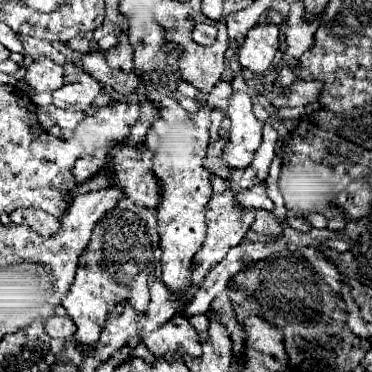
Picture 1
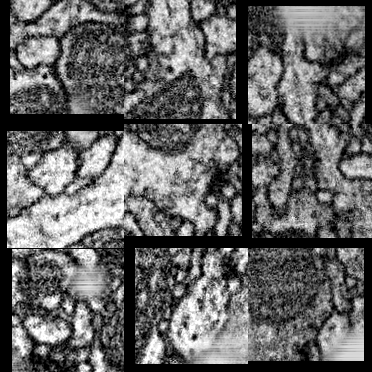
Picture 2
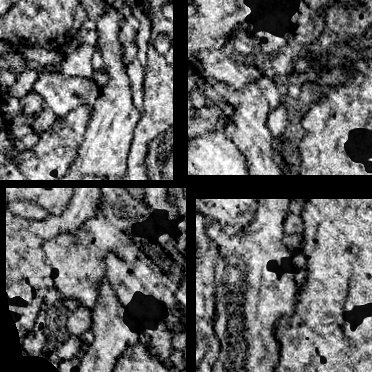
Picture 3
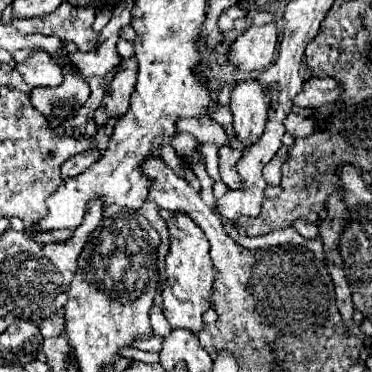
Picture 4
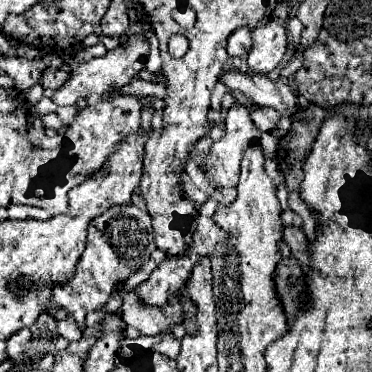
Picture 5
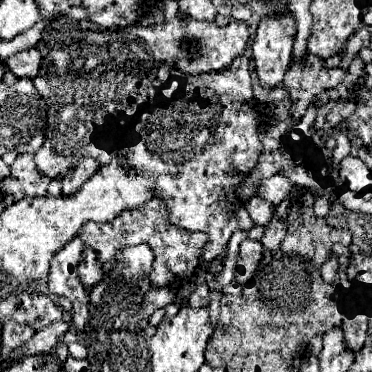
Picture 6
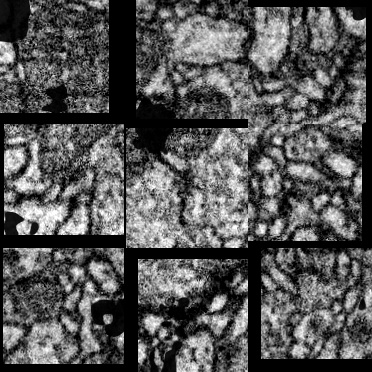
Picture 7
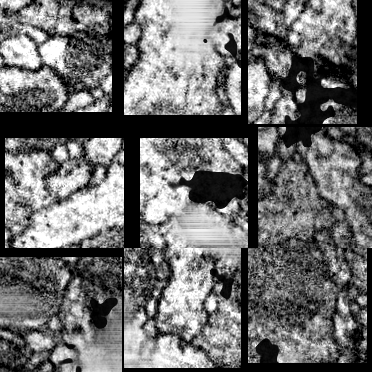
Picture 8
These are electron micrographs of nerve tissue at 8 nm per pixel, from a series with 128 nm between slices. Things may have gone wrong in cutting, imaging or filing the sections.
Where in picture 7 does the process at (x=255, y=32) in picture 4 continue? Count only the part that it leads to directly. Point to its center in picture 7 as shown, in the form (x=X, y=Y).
(x=83, y=74)

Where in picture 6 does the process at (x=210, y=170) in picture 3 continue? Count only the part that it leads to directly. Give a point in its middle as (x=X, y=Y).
(x=272, y=50)

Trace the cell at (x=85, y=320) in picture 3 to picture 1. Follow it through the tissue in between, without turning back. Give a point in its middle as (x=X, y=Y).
(x=57, y=327)

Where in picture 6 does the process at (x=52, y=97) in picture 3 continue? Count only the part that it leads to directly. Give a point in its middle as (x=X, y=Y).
(x=25, y=65)

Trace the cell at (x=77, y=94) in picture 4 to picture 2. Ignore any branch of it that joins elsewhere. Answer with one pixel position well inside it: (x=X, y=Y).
(x=29, y=104)

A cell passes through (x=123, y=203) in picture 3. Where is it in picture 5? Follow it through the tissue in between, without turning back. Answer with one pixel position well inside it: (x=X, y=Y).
(x=120, y=242)

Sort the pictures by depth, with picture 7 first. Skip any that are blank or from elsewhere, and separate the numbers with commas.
7, 6, 2, 8, 4, 1, 5, 3

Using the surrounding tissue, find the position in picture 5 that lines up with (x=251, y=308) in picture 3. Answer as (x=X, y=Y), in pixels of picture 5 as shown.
(x=242, y=296)

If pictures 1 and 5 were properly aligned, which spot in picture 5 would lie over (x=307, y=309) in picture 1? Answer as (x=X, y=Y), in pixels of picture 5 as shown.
(x=307, y=309)

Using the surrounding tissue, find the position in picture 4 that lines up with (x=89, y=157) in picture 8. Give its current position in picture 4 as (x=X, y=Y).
(x=84, y=143)

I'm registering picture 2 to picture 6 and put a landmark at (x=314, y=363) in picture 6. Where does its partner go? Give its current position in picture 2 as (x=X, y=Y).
(x=305, y=351)

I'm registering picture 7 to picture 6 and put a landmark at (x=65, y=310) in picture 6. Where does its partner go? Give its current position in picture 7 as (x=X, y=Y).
(x=68, y=302)

